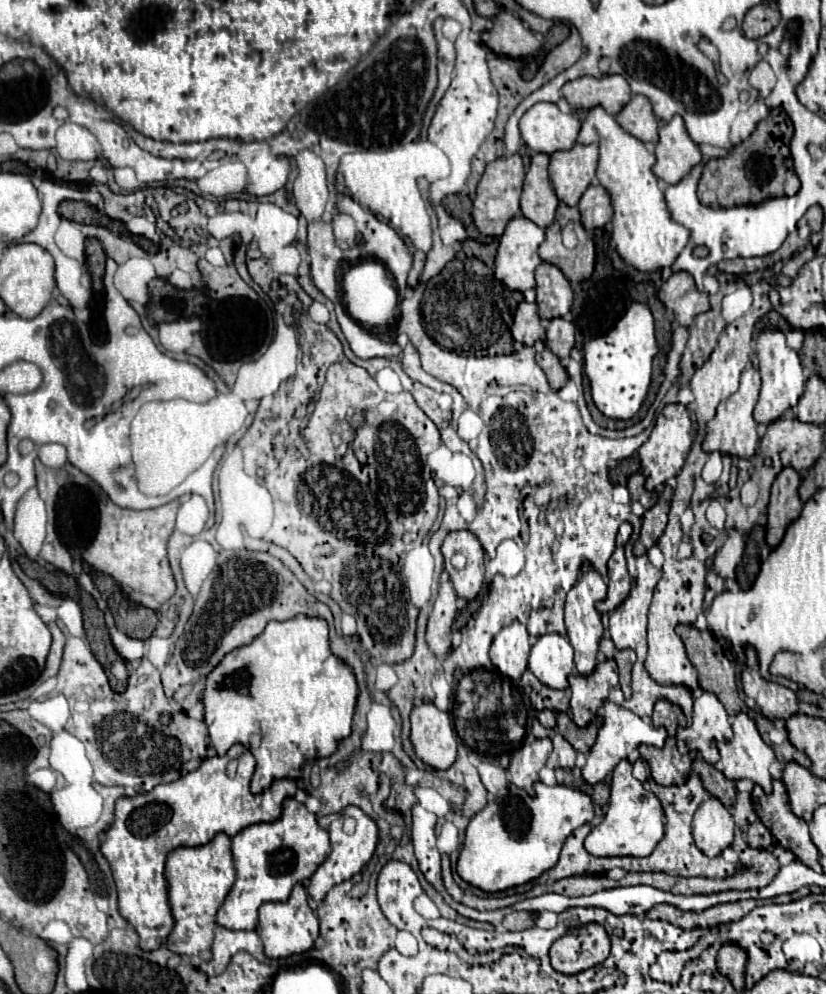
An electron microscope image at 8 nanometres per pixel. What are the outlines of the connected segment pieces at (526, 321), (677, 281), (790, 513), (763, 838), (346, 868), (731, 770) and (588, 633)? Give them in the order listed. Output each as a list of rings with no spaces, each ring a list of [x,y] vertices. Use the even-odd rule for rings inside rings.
[[[522,301],[514,313],[514,325],[512,325],[512,335],[516,341],[524,345],[534,345],[536,341],[544,339],[544,327],[538,317],[538,307],[536,303],[526,303]]]
[[[686,271],[672,273],[670,279],[662,283],[658,299],[666,305],[666,309],[674,313],[676,321],[684,327],[690,327],[696,315],[710,309],[708,295],[696,289],[692,275]]]
[[[784,467],[772,483],[770,503],[768,503],[768,525],[766,525],[766,541],[770,547],[776,547],[782,541],[786,527],[802,511],[798,485],[800,485],[800,473],[790,467]]]
[[[758,819],[748,827],[746,839],[748,839],[748,845],[750,845],[750,847],[756,847],[756,849],[768,849],[768,847],[772,847],[772,843],[774,843],[772,833],[770,833],[770,831],[762,825],[762,821],[758,821]]]
[[[348,805],[344,807],[342,811],[338,813],[332,813],[332,815],[326,815],[326,817],[320,817],[318,819],[320,827],[326,829],[330,833],[330,841],[332,841],[332,853],[326,857],[326,861],[316,869],[316,873],[310,877],[310,885],[308,885],[308,893],[314,901],[322,901],[326,897],[326,893],[342,883],[344,879],[350,879],[354,877],[368,861],[370,857],[374,855],[376,851],[376,845],[378,845],[378,825],[372,817],[368,817],[360,807],[354,807],[354,805]],[[344,817],[354,817],[356,819],[356,831],[352,835],[346,835],[342,831],[342,821]]]
[[[738,713],[734,717],[734,723],[732,723],[732,739],[718,745],[720,749],[720,765],[718,769],[732,781],[738,781],[738,779],[750,779],[754,781],[756,785],[760,785],[766,793],[772,791],[772,777],[770,777],[770,765],[776,761],[774,757],[774,751],[770,745],[766,745],[754,725],[754,721],[746,715],[746,713]]]
[[[582,565],[582,573],[578,577],[578,585],[570,589],[564,605],[564,621],[566,621],[566,633],[570,639],[570,645],[574,647],[574,663],[580,675],[590,675],[594,667],[598,665],[598,643],[602,637],[602,623],[600,613],[596,611],[594,603],[602,601],[606,597],[606,583],[600,577],[600,573],[592,565]]]

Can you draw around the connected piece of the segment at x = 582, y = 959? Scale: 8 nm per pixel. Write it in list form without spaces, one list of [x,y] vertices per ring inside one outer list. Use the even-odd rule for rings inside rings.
[[[598,923],[570,929],[550,949],[552,967],[558,973],[574,975],[600,965],[610,955],[610,937]]]

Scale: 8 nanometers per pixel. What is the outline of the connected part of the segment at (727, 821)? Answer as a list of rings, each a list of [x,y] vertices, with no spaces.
[[[710,797],[694,813],[692,835],[702,853],[720,855],[734,839],[734,819],[716,797]]]

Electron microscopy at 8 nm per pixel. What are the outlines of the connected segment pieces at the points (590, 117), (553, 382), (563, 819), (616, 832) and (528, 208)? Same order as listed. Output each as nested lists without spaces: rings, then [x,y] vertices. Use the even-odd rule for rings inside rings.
[[[600,105],[586,111],[586,119],[582,121],[580,129],[594,129],[594,139],[602,137],[596,177],[600,185],[610,193],[614,207],[610,246],[638,271],[658,271],[670,267],[688,243],[690,231],[670,217],[664,201],[664,191],[658,185],[656,175],[652,173],[652,165],[656,163],[654,153],[648,151],[648,147],[640,139],[626,133],[618,125],[618,121]]]
[[[546,347],[542,353],[538,353],[536,361],[538,361],[538,365],[542,367],[542,371],[546,373],[548,383],[550,383],[552,389],[560,389],[560,387],[564,387],[564,383],[568,381],[568,379],[566,379],[566,371],[564,371],[560,359],[558,359],[554,353],[550,353],[548,347]]]
[[[540,781],[534,789],[534,797],[522,797],[520,789],[518,795],[508,791],[506,795],[490,801],[470,819],[464,847],[456,865],[458,875],[466,883],[488,893],[524,885],[552,869],[558,861],[566,837],[574,829],[594,819],[594,805],[586,793],[566,785],[548,787]]]
[[[622,759],[612,773],[612,793],[608,811],[600,825],[596,825],[584,841],[588,853],[596,857],[648,857],[664,837],[664,811],[658,797],[644,789],[644,785],[632,775],[632,765]]]
[[[546,153],[532,155],[532,165],[524,179],[520,207],[522,207],[522,215],[534,221],[542,229],[546,229],[554,221],[558,197],[548,179],[548,155]]]

